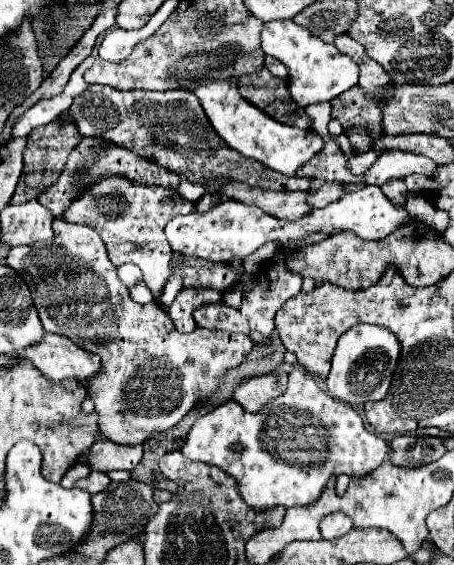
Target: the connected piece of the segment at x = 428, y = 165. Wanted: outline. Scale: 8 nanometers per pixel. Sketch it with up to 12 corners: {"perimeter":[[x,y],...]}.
{"perimeter":[[391,150],[365,172],[367,184],[431,176],[435,162]]}

